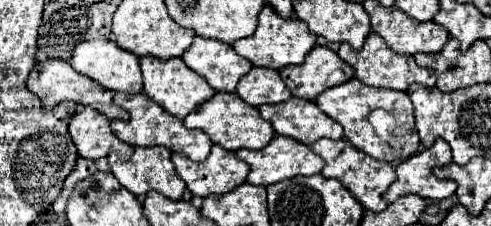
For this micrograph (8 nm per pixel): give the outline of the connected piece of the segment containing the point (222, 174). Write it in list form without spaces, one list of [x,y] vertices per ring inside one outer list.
[[[217,144],[203,162],[191,162],[183,154],[173,154],[173,164],[191,194],[201,198],[229,192],[243,184],[249,174],[249,166],[243,164],[235,152]]]

